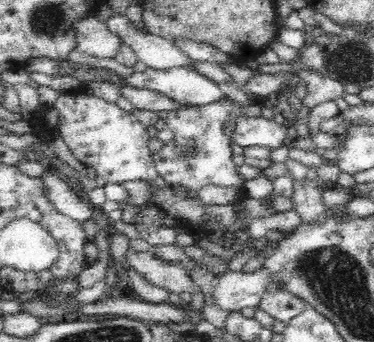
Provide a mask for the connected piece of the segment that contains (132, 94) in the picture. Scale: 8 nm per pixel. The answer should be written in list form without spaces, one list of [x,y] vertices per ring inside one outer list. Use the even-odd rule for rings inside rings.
[[[123,85],[120,88],[121,96],[127,98],[131,102],[134,109],[145,109],[159,112],[160,110],[175,111],[181,110],[181,108],[195,108],[193,103],[179,103],[179,101],[161,94],[161,92],[155,92],[146,88],[135,88],[132,86]]]

